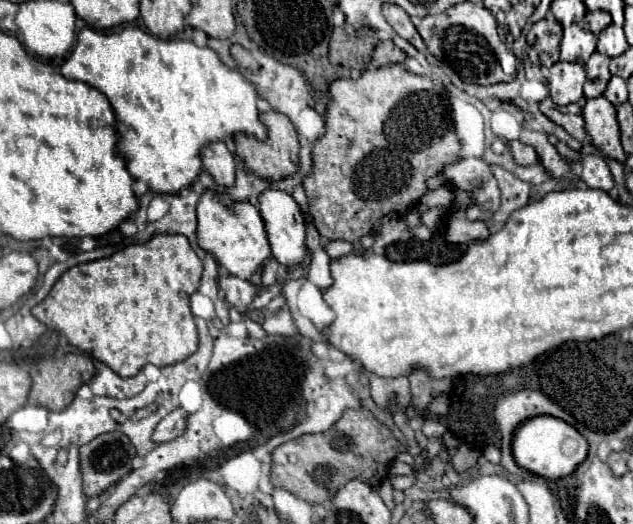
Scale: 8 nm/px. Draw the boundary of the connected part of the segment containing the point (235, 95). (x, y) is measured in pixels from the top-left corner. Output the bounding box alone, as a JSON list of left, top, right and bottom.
[61,26,267,194]

